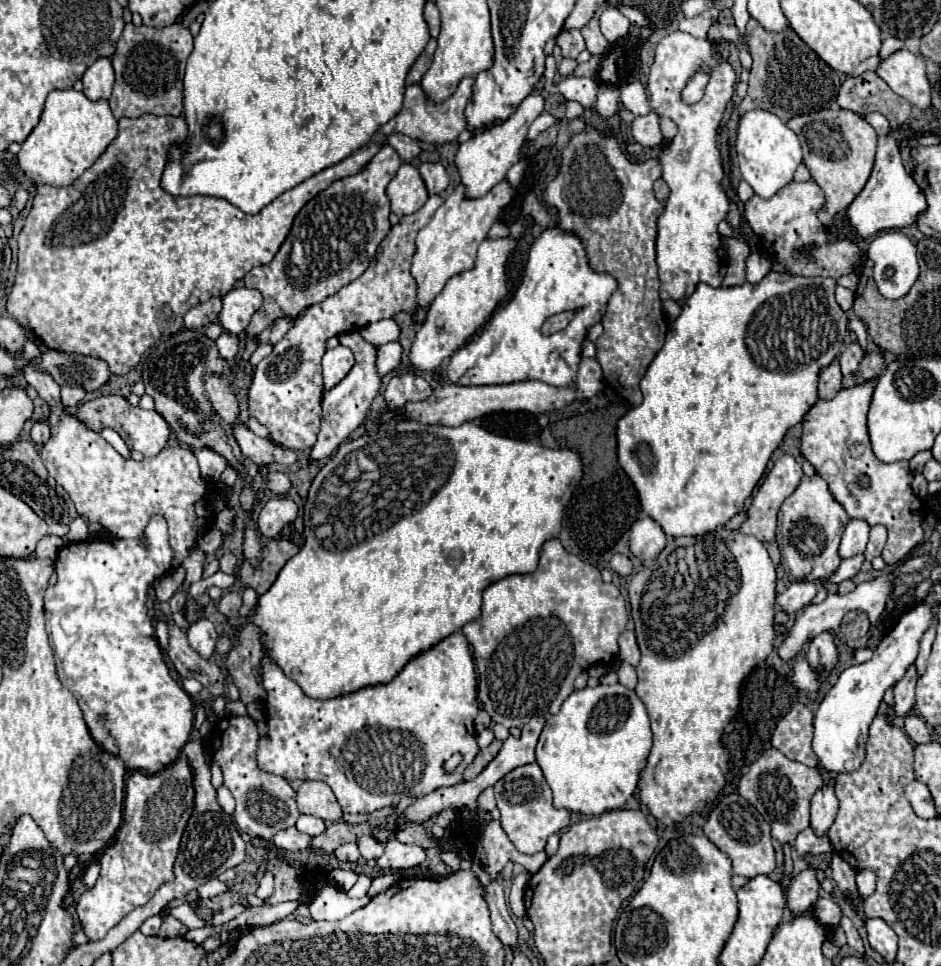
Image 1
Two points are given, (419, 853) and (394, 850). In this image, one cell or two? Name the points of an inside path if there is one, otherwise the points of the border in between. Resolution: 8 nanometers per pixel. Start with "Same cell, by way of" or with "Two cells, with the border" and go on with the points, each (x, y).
Same cell, by way of (399, 850)

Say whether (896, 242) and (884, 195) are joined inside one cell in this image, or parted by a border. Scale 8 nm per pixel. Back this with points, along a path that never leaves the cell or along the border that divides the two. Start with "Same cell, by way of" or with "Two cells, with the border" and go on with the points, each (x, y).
Two cells, with the border (876, 235), (878, 235), (878, 233), (882, 233), (882, 231), (890, 231), (894, 229), (903, 230)

